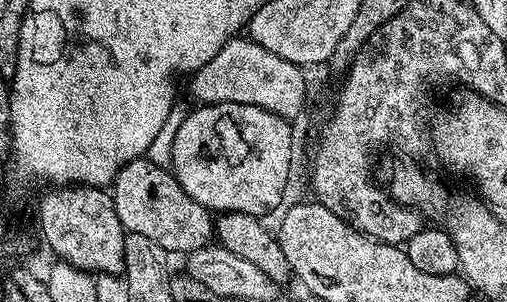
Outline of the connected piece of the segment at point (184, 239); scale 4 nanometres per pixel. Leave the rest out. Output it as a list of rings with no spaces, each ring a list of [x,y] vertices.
[[[148,157],[136,158],[127,163],[113,179],[111,193],[115,212],[125,231],[155,240],[155,244],[159,244],[159,248],[170,255],[188,256],[214,241],[215,218],[210,207],[187,196],[172,173],[166,167],[151,164]]]

